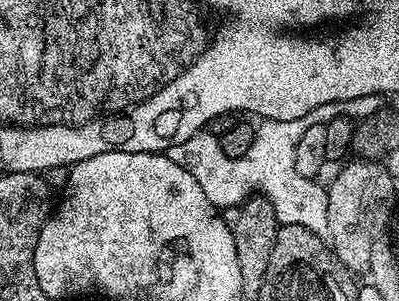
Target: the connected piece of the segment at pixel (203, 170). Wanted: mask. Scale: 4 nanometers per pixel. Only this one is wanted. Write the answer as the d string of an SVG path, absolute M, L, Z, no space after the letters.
M344 101L327 102L293 121L262 120L260 126L254 128L251 145L239 158L225 153L218 136L204 131L197 132L192 135L193 143L189 143L189 167L193 167L191 175L215 208L233 209L258 195L268 200L275 209L280 226L303 225L307 230L320 234L326 227L327 189L314 180L297 179L294 151L303 133L307 133L312 126L327 125L341 118L343 106Z

